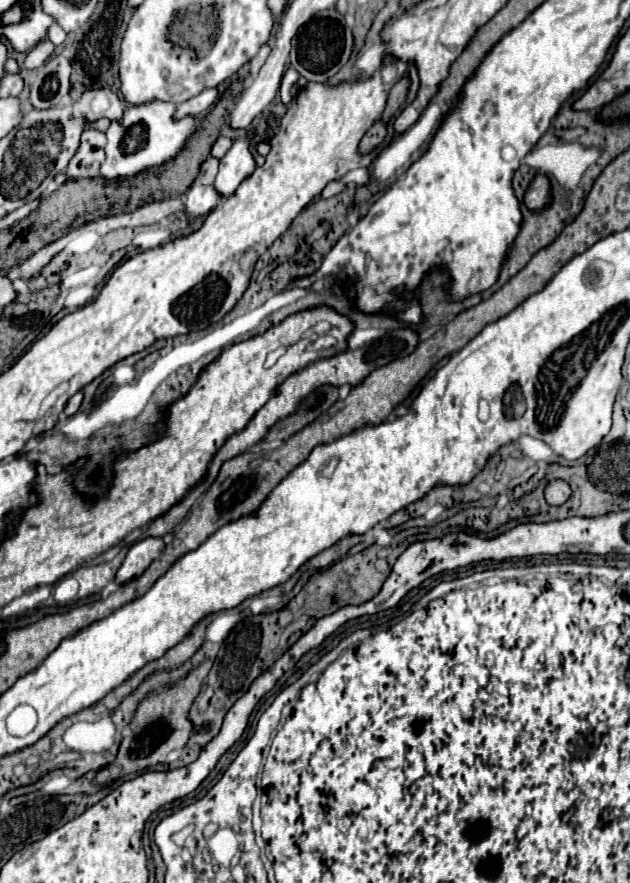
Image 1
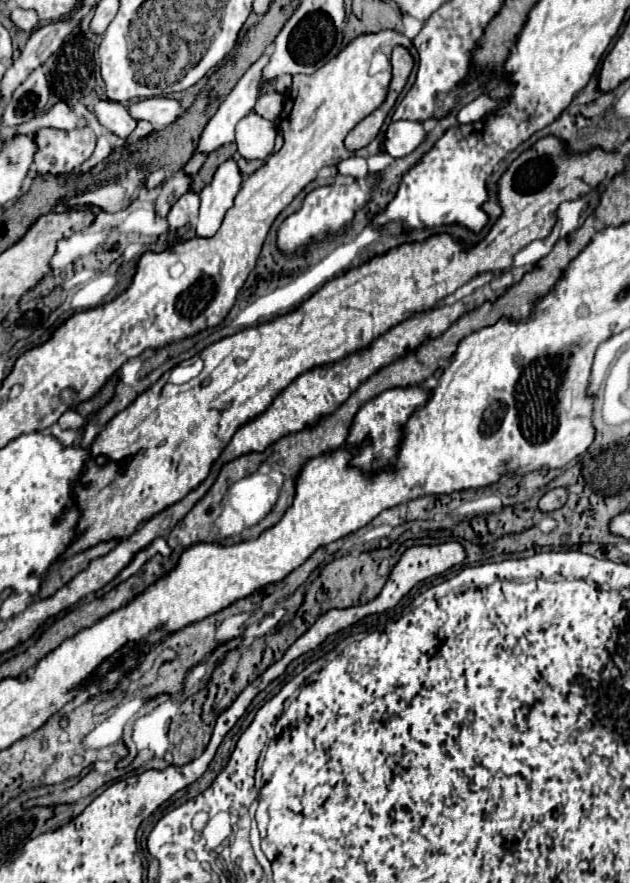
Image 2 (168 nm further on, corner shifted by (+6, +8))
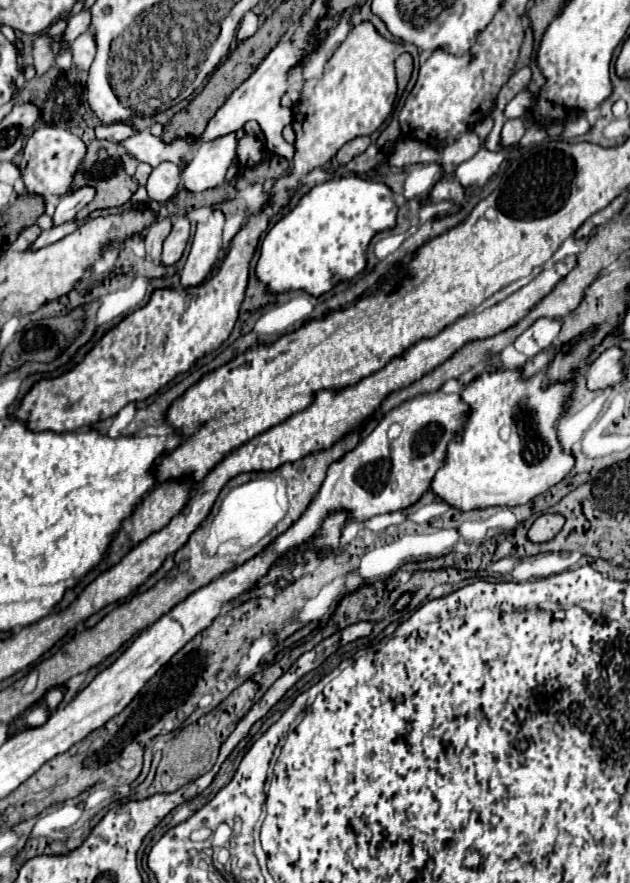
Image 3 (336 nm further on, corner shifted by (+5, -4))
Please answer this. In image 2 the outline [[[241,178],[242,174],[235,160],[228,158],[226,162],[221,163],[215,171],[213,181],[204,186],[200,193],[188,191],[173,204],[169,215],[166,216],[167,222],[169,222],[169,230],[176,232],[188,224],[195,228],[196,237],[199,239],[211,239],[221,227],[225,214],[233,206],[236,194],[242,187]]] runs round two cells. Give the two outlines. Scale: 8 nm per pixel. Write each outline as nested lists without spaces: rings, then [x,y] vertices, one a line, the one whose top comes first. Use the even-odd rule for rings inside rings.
[[[232,158],[218,166],[213,181],[204,186],[199,193],[198,220],[193,225],[196,237],[211,239],[215,236],[242,187],[241,178],[242,174]]]
[[[188,191],[183,194],[166,216],[169,222],[169,230],[176,232],[176,230],[183,228],[185,225],[193,226],[198,220],[198,213],[200,207],[199,193]]]

